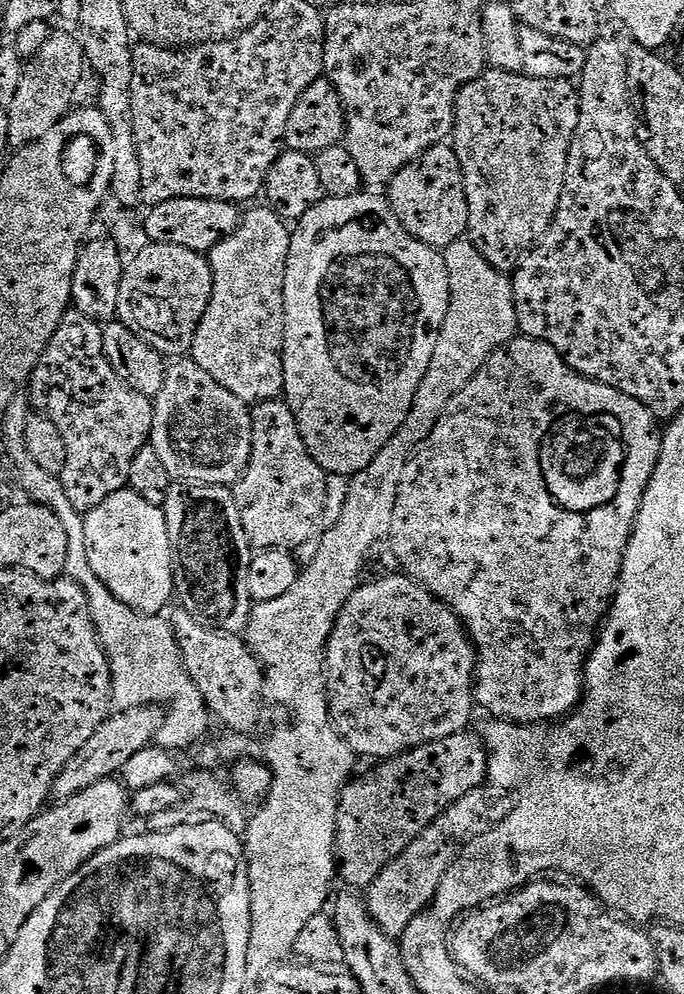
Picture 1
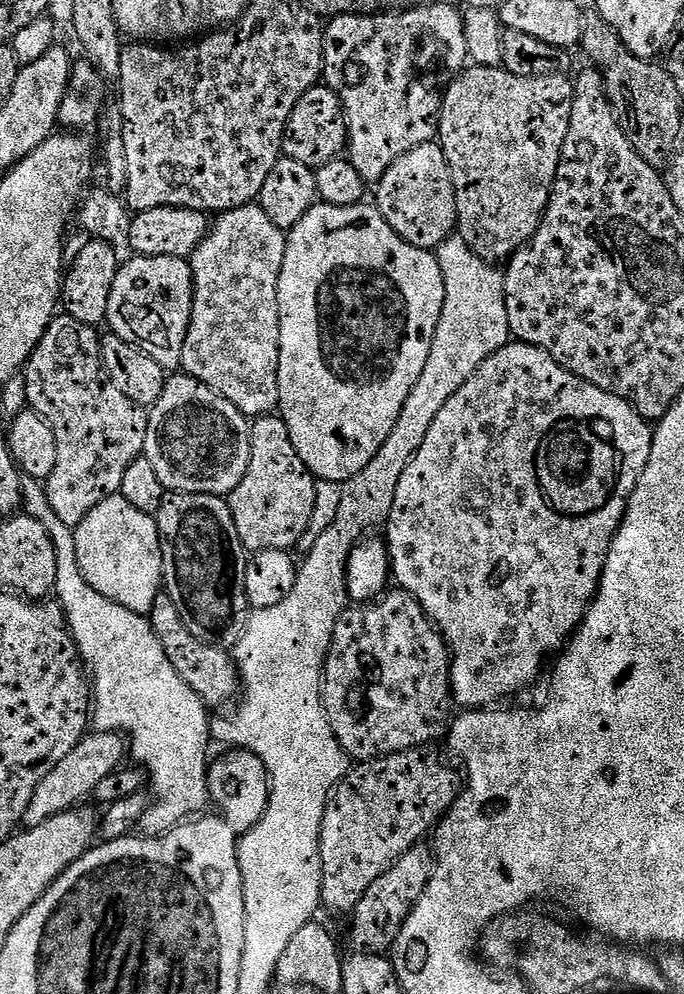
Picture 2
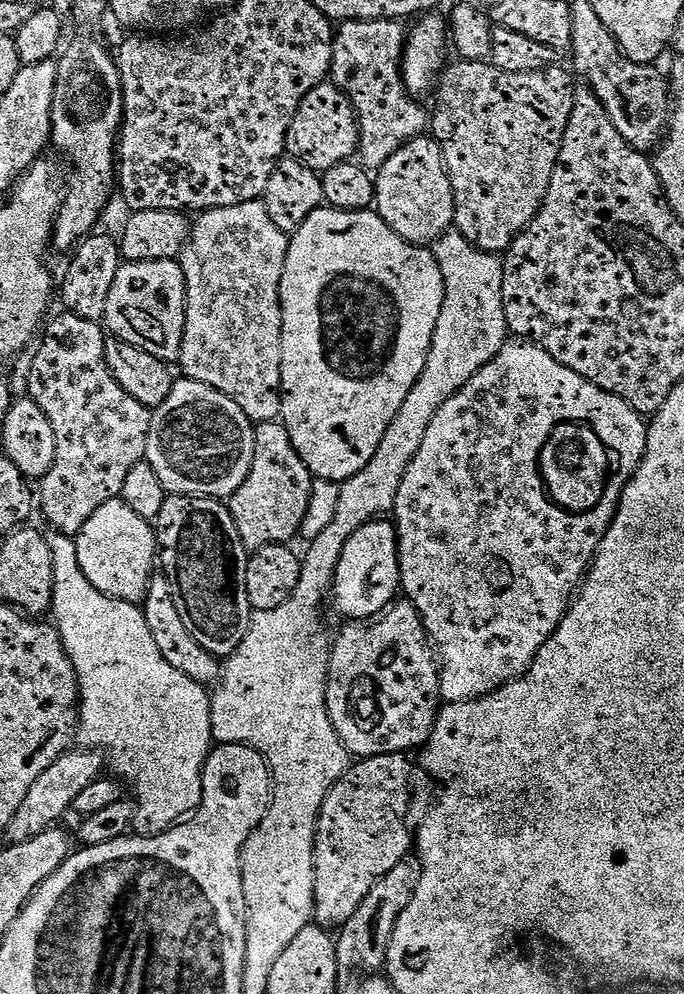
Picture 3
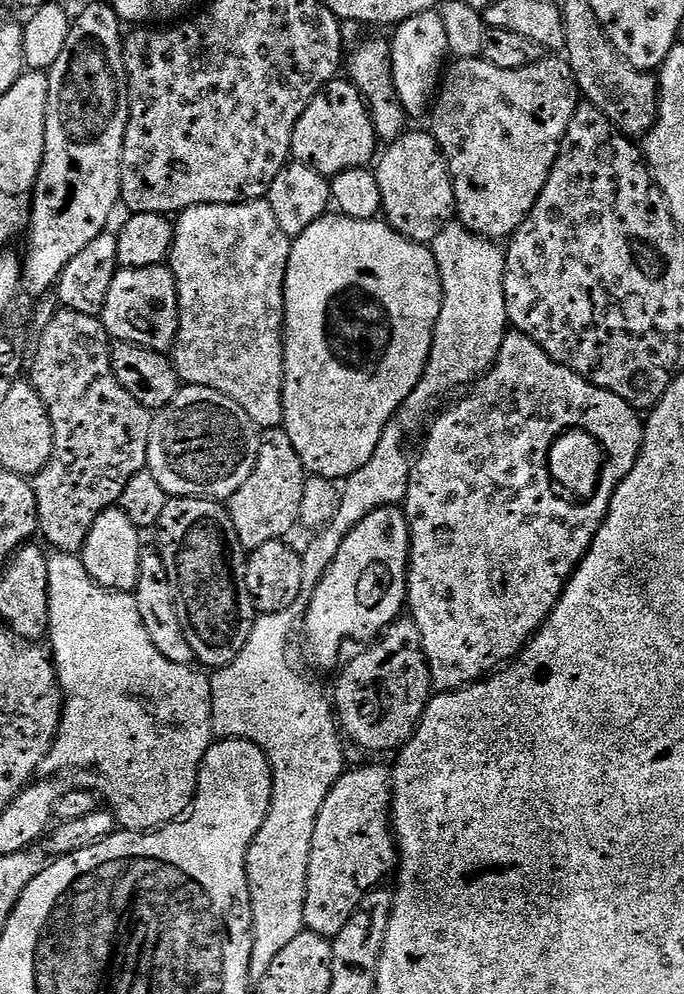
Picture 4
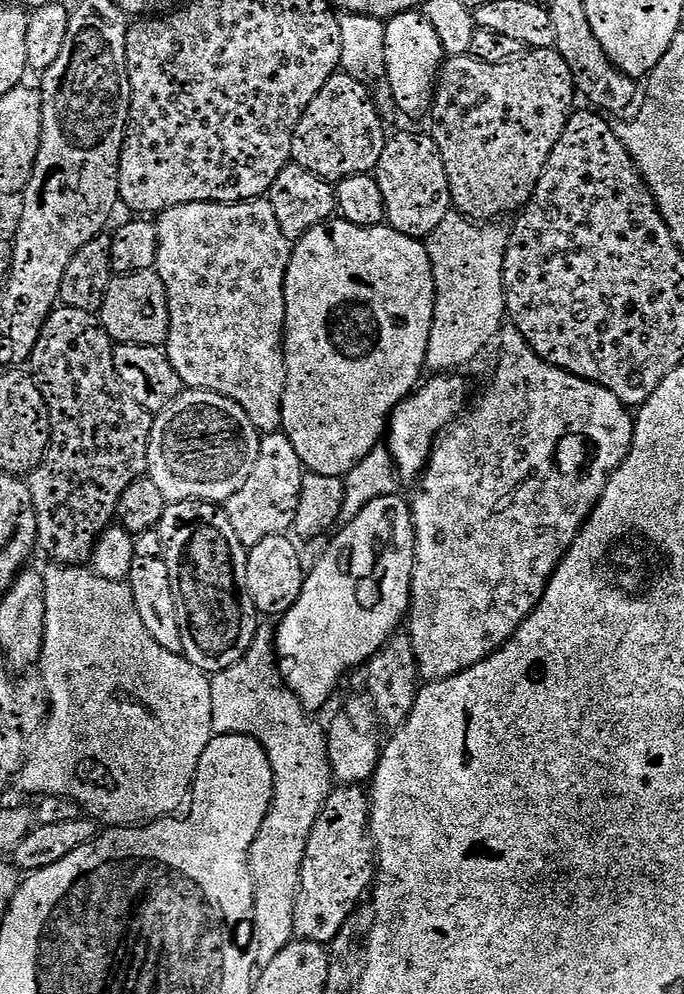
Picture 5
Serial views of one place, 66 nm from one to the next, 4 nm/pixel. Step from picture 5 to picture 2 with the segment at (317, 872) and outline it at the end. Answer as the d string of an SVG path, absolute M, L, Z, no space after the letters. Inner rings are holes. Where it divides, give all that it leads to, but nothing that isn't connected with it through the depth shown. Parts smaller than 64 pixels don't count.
M412 748L407 754L360 762L340 781L324 807L320 831L320 898L325 909L355 912L366 890L448 815L458 795L456 776L432 751Z

